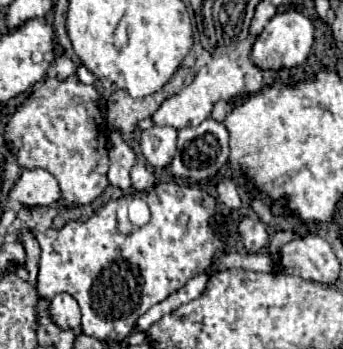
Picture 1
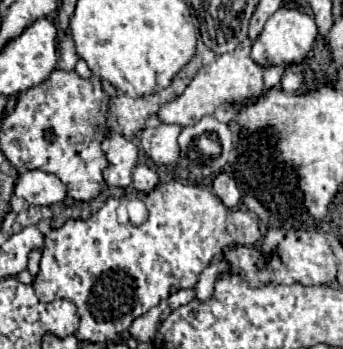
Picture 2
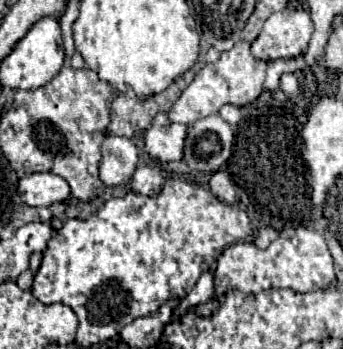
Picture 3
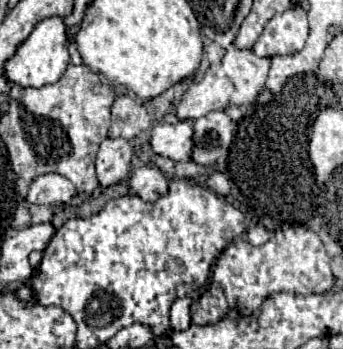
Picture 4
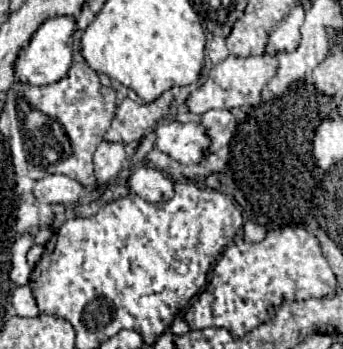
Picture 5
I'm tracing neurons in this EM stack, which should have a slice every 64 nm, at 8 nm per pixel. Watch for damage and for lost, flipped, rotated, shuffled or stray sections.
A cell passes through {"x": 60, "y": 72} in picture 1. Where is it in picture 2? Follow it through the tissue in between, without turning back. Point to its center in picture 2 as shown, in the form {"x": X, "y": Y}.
{"x": 69, "y": 59}

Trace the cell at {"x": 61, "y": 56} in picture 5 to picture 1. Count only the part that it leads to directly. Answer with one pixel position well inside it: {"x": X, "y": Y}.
{"x": 11, "y": 65}

